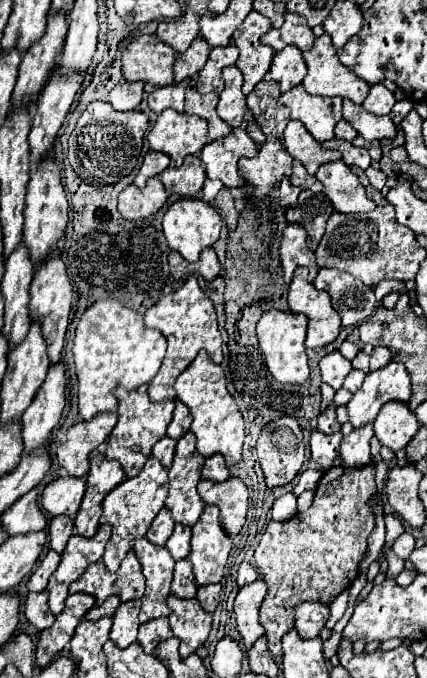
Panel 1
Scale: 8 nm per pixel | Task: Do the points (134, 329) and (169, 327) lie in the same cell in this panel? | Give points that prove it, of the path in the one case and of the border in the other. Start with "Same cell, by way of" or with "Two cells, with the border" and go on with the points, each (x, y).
Two cells, with the border (144, 315), (144, 323), (148, 327), (159, 330), (168, 342), (165, 359), (157, 375), (148, 384)

